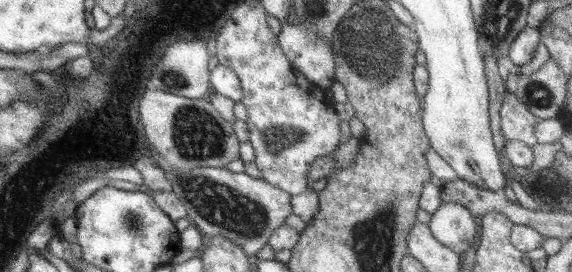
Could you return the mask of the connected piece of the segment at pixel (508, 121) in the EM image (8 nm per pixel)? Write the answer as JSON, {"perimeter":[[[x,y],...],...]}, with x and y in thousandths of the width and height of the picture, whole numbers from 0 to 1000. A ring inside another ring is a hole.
{"perimeter":[[[888,338],[881,353],[872,419],[878,445],[878,489],[885,515],[913,518],[927,544],[939,529],[934,463],[944,441],[902,349]]]}

